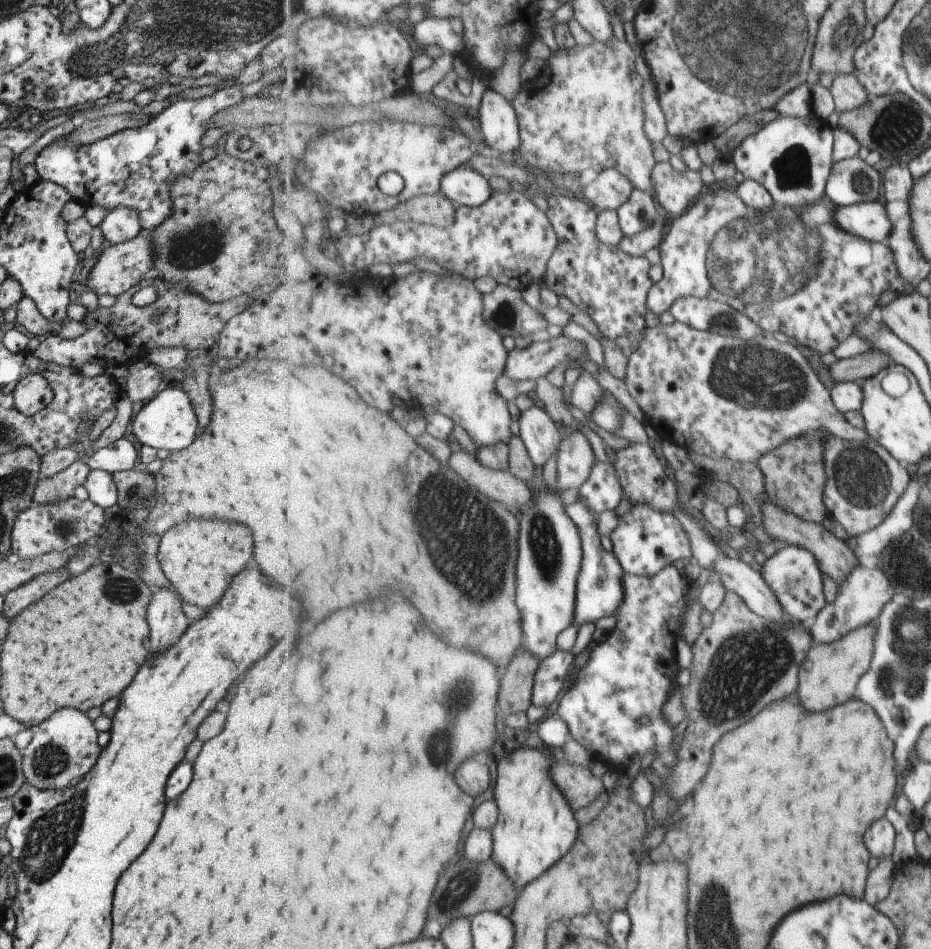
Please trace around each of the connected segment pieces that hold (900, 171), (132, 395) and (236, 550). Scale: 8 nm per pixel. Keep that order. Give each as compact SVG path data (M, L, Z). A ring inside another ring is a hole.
M900 161L887 168L883 174L882 199L889 202L892 200L909 200L914 189L914 176L909 162Z
M145 358L137 359L127 366L124 392L133 404L135 402L145 404L158 393L161 380L162 376L156 365L147 362Z
M191 519L173 525L161 536L156 558L164 576L181 600L207 610L225 592L229 580L247 564L251 556L251 530L235 522Z

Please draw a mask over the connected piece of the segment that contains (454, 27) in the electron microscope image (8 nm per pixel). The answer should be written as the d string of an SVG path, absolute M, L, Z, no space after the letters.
M428 17L414 26L413 36L410 38L418 46L417 53L423 52L426 46L435 44L445 53L464 55L464 32L464 20L461 17Z

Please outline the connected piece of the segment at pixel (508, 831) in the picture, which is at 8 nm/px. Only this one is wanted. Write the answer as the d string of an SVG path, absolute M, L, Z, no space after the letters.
M545 744L543 748L519 747L508 753L501 753L497 758L498 773L493 798L499 805L500 815L492 829L494 834L492 857L507 871L516 886L522 888L565 857L579 834L580 823L573 814L575 810L552 778L552 766L555 761L547 752L548 748Z

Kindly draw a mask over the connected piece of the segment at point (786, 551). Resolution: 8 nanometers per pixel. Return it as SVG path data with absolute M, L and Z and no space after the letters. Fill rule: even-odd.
M787 545L777 549L776 553L769 557L761 571L767 584L777 595L785 614L792 620L802 622L807 628L811 628L816 623L818 614L829 603L824 590L825 574L813 553L800 546Z

